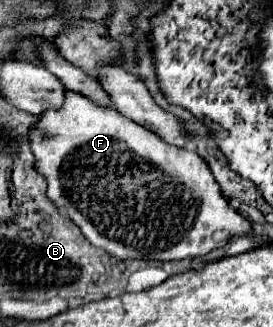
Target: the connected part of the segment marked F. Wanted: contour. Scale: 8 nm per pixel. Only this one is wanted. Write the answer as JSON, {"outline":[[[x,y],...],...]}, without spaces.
{"outline":[[[69,91],[69,99],[65,101],[65,107],[61,107],[61,111],[47,111],[45,115],[41,115],[39,123],[31,127],[31,149],[35,153],[37,159],[37,169],[41,171],[41,175],[47,179],[49,189],[47,195],[49,199],[61,207],[69,219],[73,219],[73,223],[81,229],[81,233],[95,245],[105,249],[109,255],[117,257],[117,259],[149,259],[149,261],[181,261],[185,257],[201,257],[211,253],[213,249],[225,247],[229,243],[231,237],[241,235],[241,233],[249,233],[251,231],[251,223],[239,215],[237,211],[229,209],[227,199],[223,197],[213,173],[209,171],[209,167],[205,165],[205,161],[197,155],[197,153],[189,153],[187,149],[179,149],[173,147],[169,143],[165,143],[159,135],[153,135],[153,131],[137,125],[135,121],[123,117],[117,109],[113,111],[105,111],[105,107],[97,107],[95,103],[89,103],[89,99],[83,99],[83,95],[75,95],[73,91]]]}

